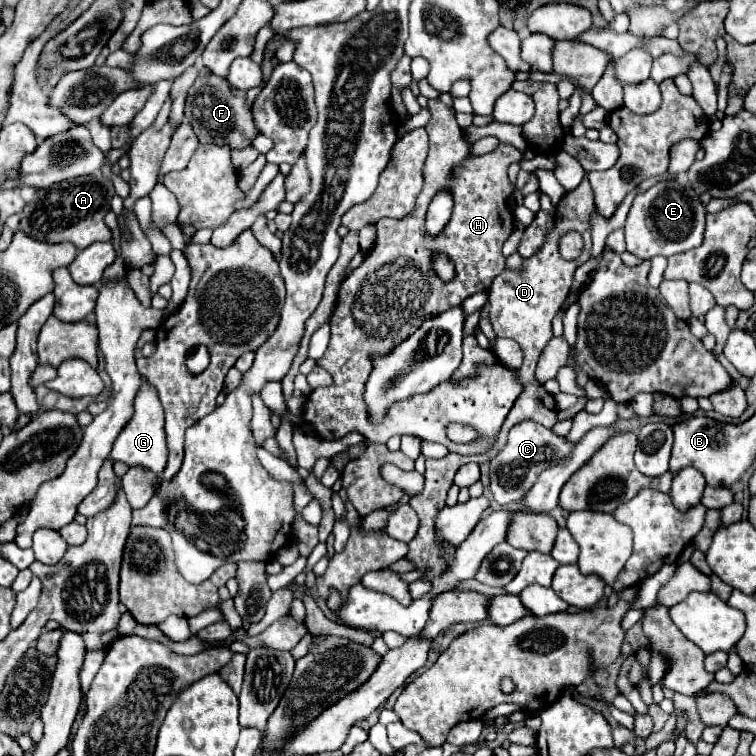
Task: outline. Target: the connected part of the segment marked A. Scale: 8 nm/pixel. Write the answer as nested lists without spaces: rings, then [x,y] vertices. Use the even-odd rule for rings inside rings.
[[[103,173],[55,183],[49,189],[39,189],[33,201],[25,205],[19,229],[23,229],[29,237],[37,241],[69,241],[79,251],[95,241],[111,241],[111,229],[105,225],[105,215],[109,213],[113,197],[113,183],[107,177],[103,177]]]

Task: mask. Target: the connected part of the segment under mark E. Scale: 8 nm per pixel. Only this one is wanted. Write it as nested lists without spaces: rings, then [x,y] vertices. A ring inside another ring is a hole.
[[[659,181],[651,189],[639,193],[631,205],[625,223],[627,251],[639,259],[651,259],[655,255],[671,257],[675,253],[689,251],[703,243],[705,233],[705,205],[691,187],[683,187],[677,181]],[[649,215],[649,229],[647,229]]]

